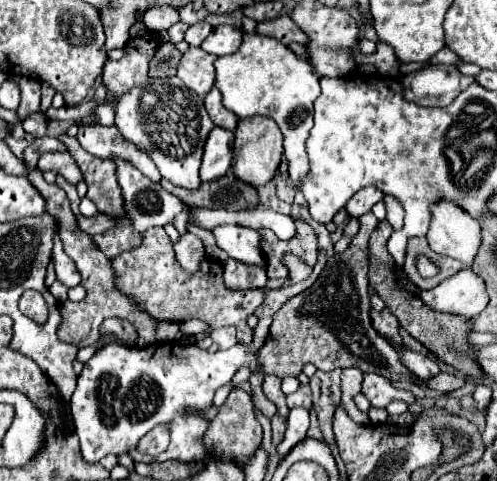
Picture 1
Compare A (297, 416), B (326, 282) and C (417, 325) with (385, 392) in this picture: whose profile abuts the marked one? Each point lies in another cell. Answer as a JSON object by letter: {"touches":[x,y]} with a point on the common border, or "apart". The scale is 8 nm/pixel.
{"A":"apart","B":{"touches":[379,374]},"C":"apart"}

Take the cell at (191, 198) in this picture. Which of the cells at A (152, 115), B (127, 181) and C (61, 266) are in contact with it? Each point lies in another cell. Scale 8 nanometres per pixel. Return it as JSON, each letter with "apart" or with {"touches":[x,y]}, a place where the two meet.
{"A":{"touches":[182,186]},"B":{"touches":[177,196]},"C":"apart"}

